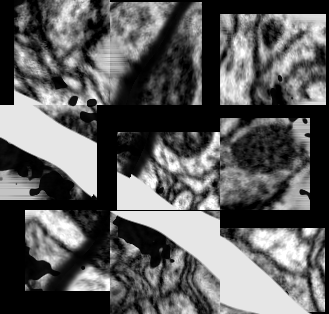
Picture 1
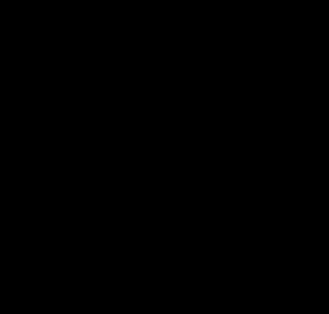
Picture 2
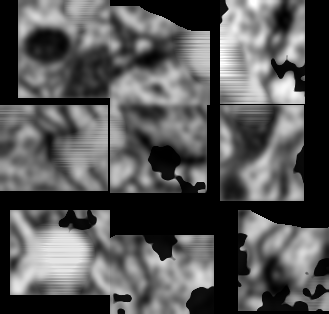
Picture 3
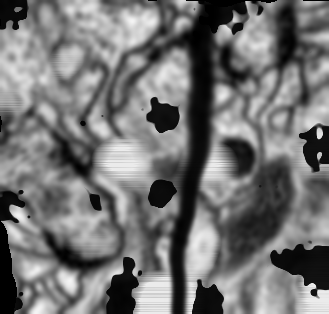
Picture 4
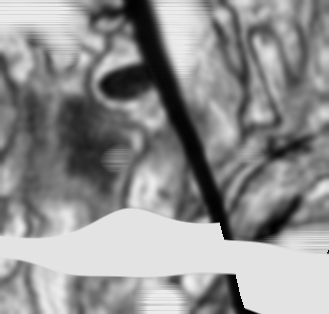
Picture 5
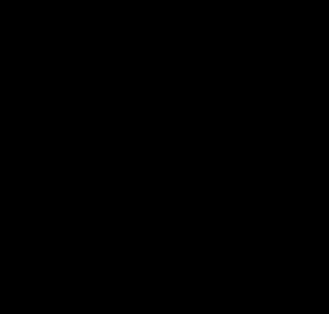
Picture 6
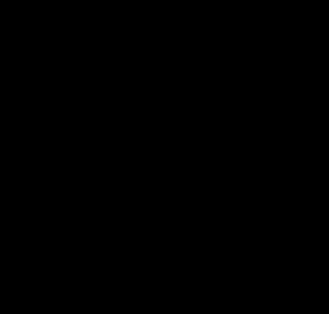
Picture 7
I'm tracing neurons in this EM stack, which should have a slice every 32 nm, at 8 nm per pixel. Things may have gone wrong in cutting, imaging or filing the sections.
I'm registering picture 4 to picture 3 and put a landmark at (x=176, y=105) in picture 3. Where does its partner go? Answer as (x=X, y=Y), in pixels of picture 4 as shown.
(x=84, y=200)

